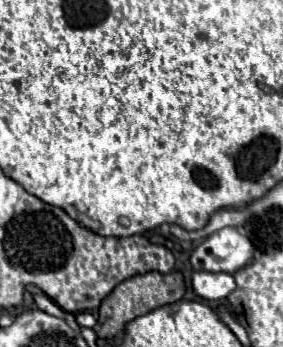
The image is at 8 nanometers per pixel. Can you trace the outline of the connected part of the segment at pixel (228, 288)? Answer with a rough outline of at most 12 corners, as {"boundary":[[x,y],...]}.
{"boundary":[[194,272],[192,290],[202,300],[222,300],[234,278],[218,272]]}

